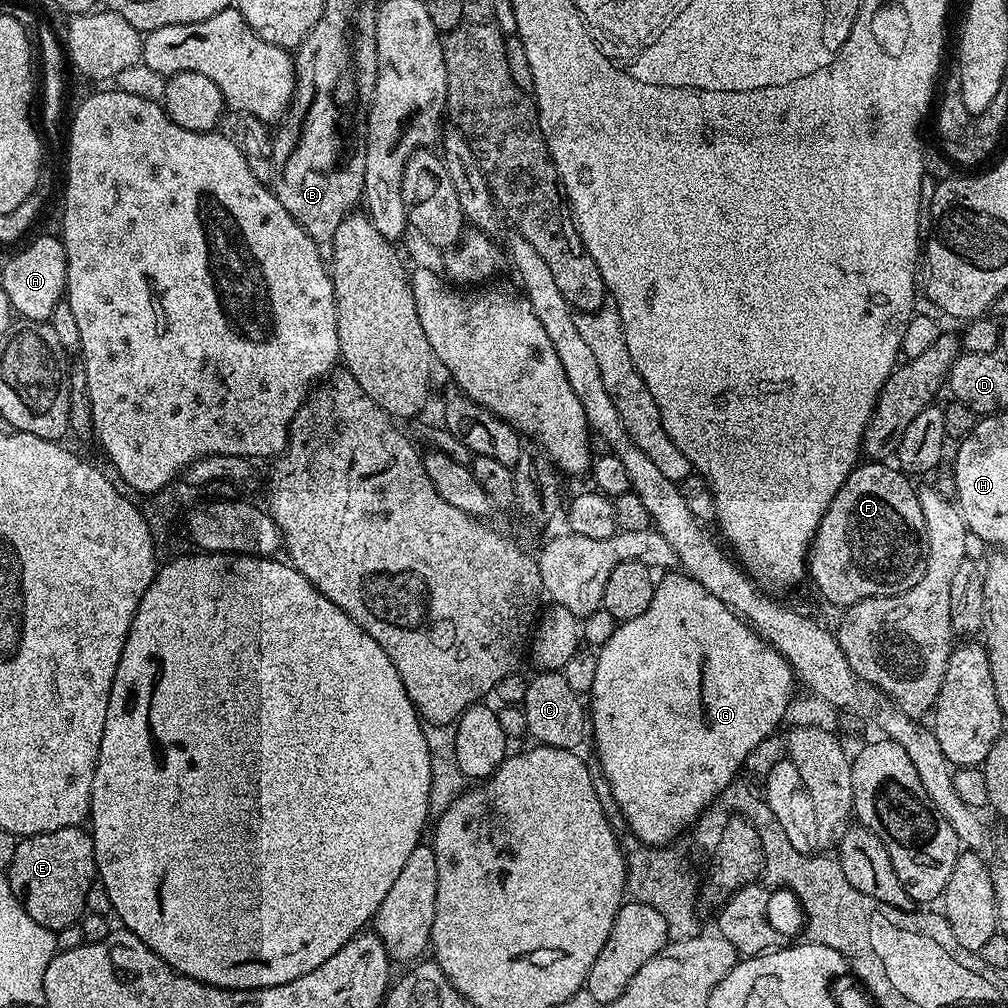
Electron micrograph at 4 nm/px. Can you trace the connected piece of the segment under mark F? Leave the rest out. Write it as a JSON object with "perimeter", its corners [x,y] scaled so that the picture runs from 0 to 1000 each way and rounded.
{"perimeter":[[[857,460],[845,465],[845,469],[839,474],[839,478],[831,486],[829,493],[821,500],[819,510],[810,527],[810,533],[806,535],[804,545],[804,575],[810,578],[810,583],[825,599],[840,601],[849,599],[852,595],[858,595],[860,591],[893,591],[899,585],[907,582],[917,571],[919,565],[919,537],[917,534],[917,515],[915,514],[915,504],[910,487],[906,484],[900,471],[892,463],[884,464],[881,460]]]}

